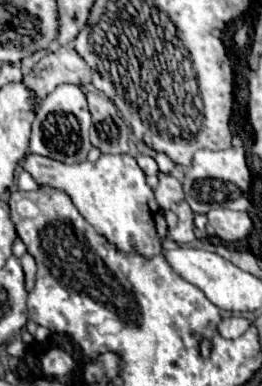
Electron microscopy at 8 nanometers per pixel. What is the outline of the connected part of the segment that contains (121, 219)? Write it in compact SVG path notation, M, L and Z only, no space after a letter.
M29 154L23 160L23 170L29 172L37 184L63 190L83 218L107 240L111 240L121 252L137 250L139 254L153 256L161 250L161 240L167 234L167 224L161 208L155 202L143 170L129 154L101 154L95 162L83 162L81 166L65 166L51 158Z

